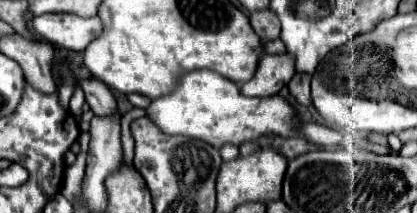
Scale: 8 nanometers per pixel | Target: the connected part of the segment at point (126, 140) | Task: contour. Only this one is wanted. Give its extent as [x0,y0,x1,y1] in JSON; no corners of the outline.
[121,108,146,167]

